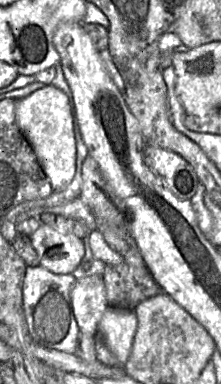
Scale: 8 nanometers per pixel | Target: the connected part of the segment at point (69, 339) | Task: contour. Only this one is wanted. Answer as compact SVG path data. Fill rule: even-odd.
M41 265L27 266L23 282L23 310L29 336L36 344L67 354L76 353L79 328L71 302L71 290L76 280L72 273L57 274Z

